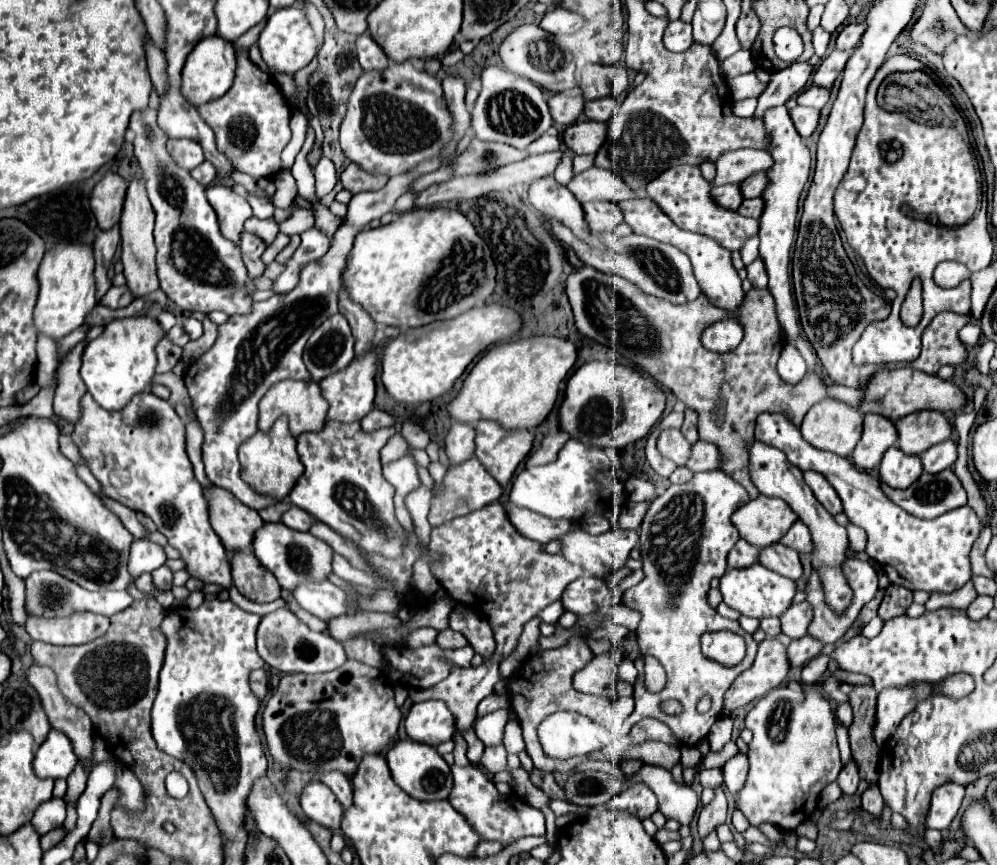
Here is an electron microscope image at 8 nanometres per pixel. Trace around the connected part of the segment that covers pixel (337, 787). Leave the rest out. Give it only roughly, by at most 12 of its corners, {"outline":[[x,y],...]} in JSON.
{"outline":[[340,772],[318,778],[344,808],[352,806],[352,784]]}

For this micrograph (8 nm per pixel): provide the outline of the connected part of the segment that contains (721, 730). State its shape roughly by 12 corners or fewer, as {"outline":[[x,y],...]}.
{"outline":[[720,716],[708,734],[712,752],[730,742],[732,716]]}

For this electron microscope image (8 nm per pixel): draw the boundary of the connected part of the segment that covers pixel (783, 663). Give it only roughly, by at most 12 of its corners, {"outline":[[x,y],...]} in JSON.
{"outline":[[760,642],[752,668],[724,694],[724,714],[780,686],[790,668],[788,648]]}

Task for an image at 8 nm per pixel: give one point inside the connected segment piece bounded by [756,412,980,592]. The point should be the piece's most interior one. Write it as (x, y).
(932, 555)

